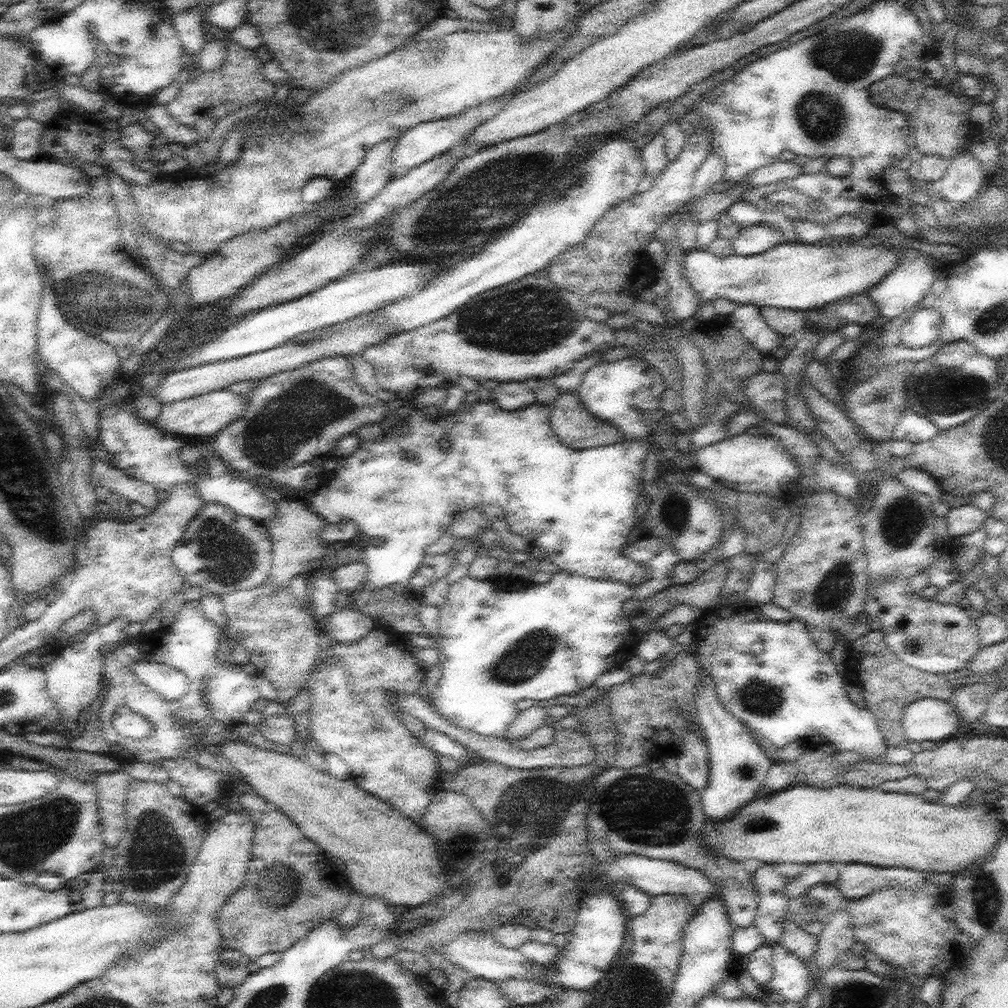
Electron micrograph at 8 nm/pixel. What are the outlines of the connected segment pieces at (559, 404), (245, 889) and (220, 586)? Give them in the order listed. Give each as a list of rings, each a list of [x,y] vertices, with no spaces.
[[[577,390],[563,392],[558,395],[558,398],[555,398],[555,401],[551,405],[550,424],[554,433],[559,436],[562,444],[574,450],[608,446],[625,440],[622,433],[618,431],[618,427],[612,425],[612,423],[606,423],[604,420],[598,420],[584,408]]]
[[[281,810],[270,811],[258,816],[256,820],[255,835],[253,838],[252,860],[250,861],[245,879],[242,886],[232,894],[229,900],[222,906],[218,917],[218,924],[222,933],[222,944],[224,949],[236,949],[250,957],[251,961],[257,960],[266,952],[286,952],[291,946],[294,946],[301,938],[304,938],[313,928],[329,920],[329,918],[338,918],[344,913],[344,909],[350,905],[350,894],[352,885],[344,874],[344,869],[340,867],[338,861],[327,856],[323,850],[302,832],[302,829],[285,812]]]
[[[209,502],[188,523],[171,559],[184,573],[188,586],[202,586],[204,590],[223,597],[237,590],[250,590],[268,580],[272,568],[272,545],[263,521],[242,516],[229,506]]]

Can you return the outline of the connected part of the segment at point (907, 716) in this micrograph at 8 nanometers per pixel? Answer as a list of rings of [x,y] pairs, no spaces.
[[[922,698],[906,707],[902,726],[906,736],[914,742],[944,740],[956,734],[961,716],[949,701]]]

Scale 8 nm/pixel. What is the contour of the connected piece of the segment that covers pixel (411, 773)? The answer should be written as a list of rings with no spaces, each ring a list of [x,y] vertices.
[[[374,627],[364,638],[352,644],[340,644],[333,641],[330,653],[332,662],[318,666],[302,686],[302,691],[310,691],[309,723],[305,728],[312,736],[312,742],[321,752],[336,754],[346,762],[356,784],[379,796],[399,810],[403,815],[420,824],[426,814],[431,798],[440,786],[441,764],[438,754],[424,745],[420,738],[414,736],[404,724],[400,715],[403,710],[398,706],[398,698],[412,695],[419,691],[420,684],[425,681],[427,669],[422,658],[423,650],[412,644],[409,634],[395,632],[392,627],[387,630]]]

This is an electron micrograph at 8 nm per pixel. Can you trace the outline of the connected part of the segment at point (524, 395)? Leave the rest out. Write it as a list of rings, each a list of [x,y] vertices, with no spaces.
[[[532,381],[498,383],[493,390],[493,400],[504,410],[520,410],[537,402]]]

